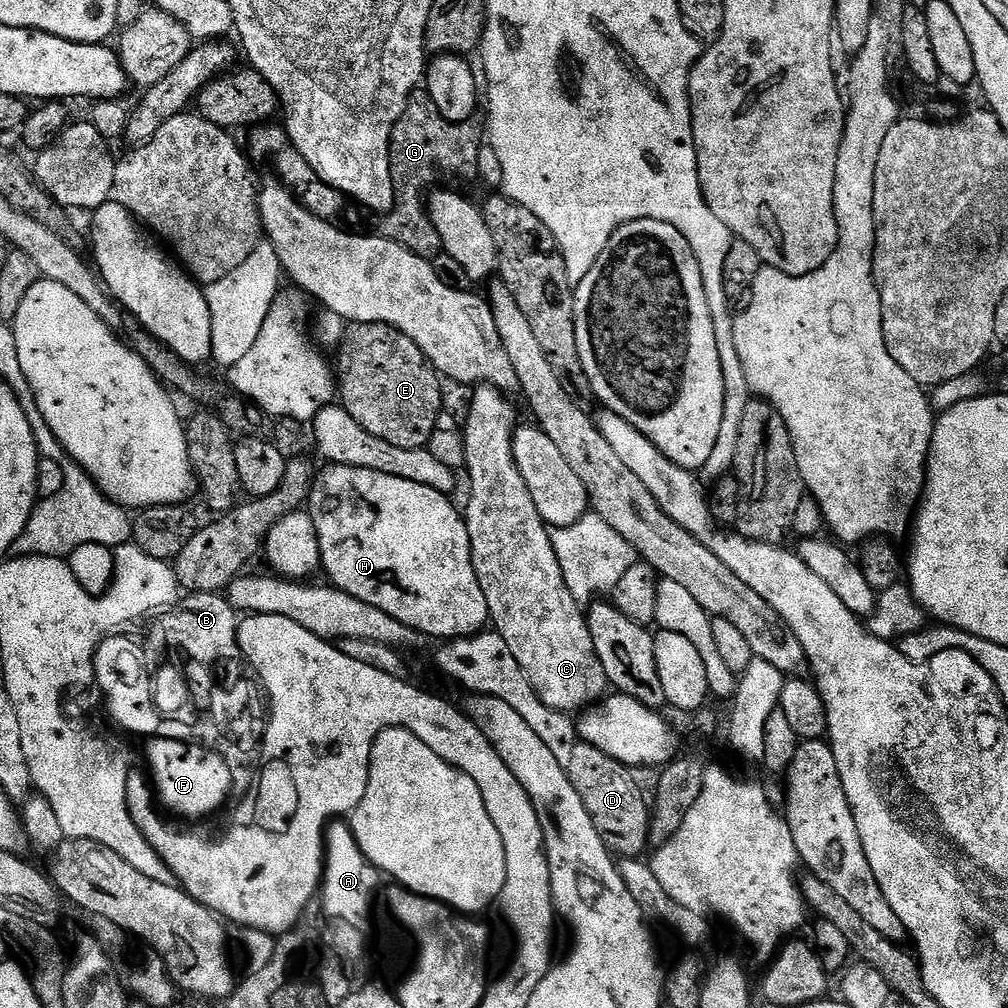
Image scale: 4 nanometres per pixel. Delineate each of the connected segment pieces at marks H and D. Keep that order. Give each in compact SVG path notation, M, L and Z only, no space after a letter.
M343 466L325 467L325 472L315 477L312 492L306 501L306 511L314 522L314 530L318 534L320 547L320 566L323 575L328 575L327 583L339 592L350 594L386 614L390 618L398 618L406 627L422 633L427 638L441 636L441 641L457 639L461 636L475 636L489 623L490 617L486 606L486 594L482 594L482 586L478 582L478 574L474 570L472 551L470 550L470 534L465 517L451 504L449 497L438 490L430 490L430 486L422 486L418 482L410 482L406 478L394 478L390 474L382 474L378 470L365 468L346 468Z
M583 742L570 750L570 762L566 767L570 782L574 790L578 790L578 798L582 798L582 806L586 806L586 814L590 814L604 844L617 857L643 857L648 844L650 804L647 799L644 801L644 792L632 777L635 776L633 769Z

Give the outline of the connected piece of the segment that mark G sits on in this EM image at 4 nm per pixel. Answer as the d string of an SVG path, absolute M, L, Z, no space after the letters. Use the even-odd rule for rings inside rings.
M428 91L412 92L406 102L406 110L402 110L402 118L398 118L390 138L390 178L396 201L392 211L381 219L384 221L376 228L377 235L388 241L398 242L398 246L410 250L410 254L429 262L443 253L442 238L439 237L438 230L427 225L421 226L422 220L416 216L418 202L425 199L439 172L445 172L448 176L475 177L481 147L481 125L479 128L472 120L447 123L438 114L438 106L434 106Z

